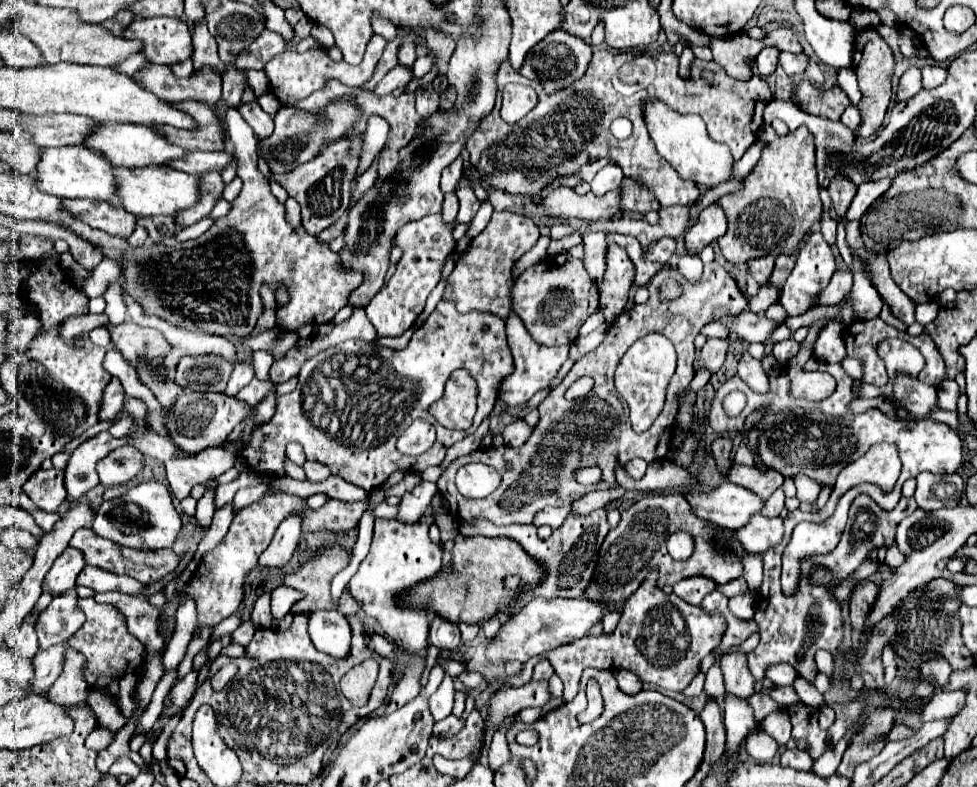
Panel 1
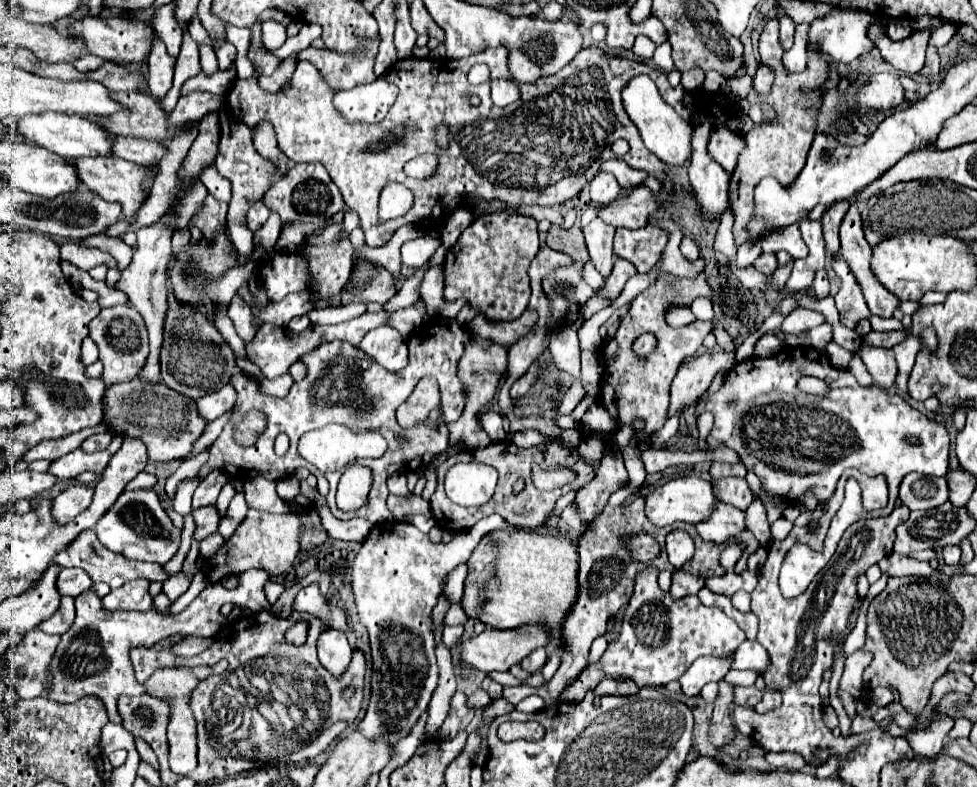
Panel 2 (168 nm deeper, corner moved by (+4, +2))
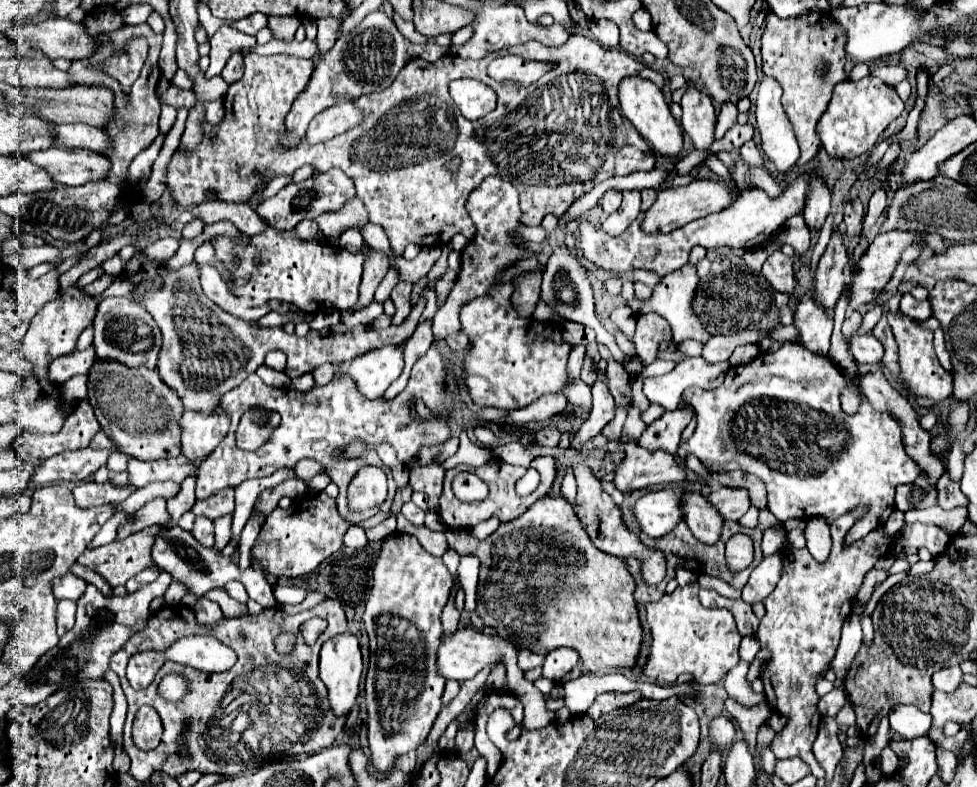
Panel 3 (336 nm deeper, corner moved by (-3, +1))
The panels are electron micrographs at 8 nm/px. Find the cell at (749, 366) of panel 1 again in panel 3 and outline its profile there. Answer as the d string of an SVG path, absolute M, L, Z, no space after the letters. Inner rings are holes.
M686 263L684 267L672 271L670 275L664 277L662 283L658 283L654 287L654 293L648 301L638 301L634 297L634 287L630 281L624 283L622 287L622 297L624 301L630 305L630 309L638 315L644 315L644 313L658 313L660 317L664 317L668 323L670 323L670 329L672 329L672 343L682 343L684 339L708 339L710 335L704 331L704 327L700 327L700 319L696 319L696 315L692 315L692 295L694 295L694 289L698 285L698 273L696 273L696 267L692 263Z

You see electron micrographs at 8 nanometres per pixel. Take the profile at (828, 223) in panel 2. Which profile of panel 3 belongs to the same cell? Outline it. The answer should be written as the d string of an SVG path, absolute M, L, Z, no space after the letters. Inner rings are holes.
M838 233L832 235L828 249L820 257L818 271L816 271L816 289L814 289L814 301L824 311L834 311L842 291L844 291L844 267L848 265L848 251L844 247L844 241Z

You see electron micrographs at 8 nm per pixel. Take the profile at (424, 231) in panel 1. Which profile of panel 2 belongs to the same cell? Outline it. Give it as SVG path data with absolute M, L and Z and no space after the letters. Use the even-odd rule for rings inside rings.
M377 326L365 334L359 348L387 370L399 372L407 366L407 342L393 326Z

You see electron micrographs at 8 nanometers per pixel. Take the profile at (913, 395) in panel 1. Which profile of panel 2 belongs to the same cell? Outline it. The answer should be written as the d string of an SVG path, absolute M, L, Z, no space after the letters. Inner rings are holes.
M861 346L859 356L865 362L869 374L873 376L873 384L877 384L883 390L893 390L897 382L897 364L895 356L887 348L873 348L873 346Z

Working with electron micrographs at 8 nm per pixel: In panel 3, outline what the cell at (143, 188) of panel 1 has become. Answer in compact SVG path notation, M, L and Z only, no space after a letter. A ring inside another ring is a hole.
M50 147L44 151L30 151L28 161L48 171L54 183L84 185L88 181L102 181L108 173L108 159L88 149Z

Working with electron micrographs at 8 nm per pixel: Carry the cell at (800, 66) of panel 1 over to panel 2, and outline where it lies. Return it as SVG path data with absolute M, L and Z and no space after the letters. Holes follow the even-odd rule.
M799 24L795 30L795 44L789 52L783 54L783 66L789 72L803 72L807 68L807 42L805 42L805 24Z

